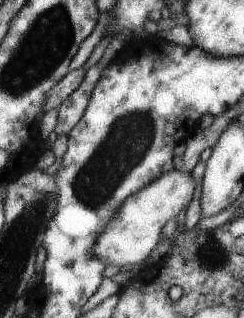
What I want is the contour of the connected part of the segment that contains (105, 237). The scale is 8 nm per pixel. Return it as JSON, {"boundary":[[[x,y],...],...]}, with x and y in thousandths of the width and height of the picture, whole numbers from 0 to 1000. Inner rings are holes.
{"boundary":[[[709,528],[701,538],[676,538],[668,550],[586,588],[582,597],[520,613],[504,638],[480,651],[480,664],[463,670],[463,682],[422,714],[398,758],[365,777],[365,802],[414,821],[430,840],[578,830],[578,821],[602,808],[602,796],[635,777],[660,714],[701,682],[717,682],[742,657],[766,654],[791,594],[799,594],[799,569],[783,563],[779,544],[758,544],[758,538],[734,544]]]}

